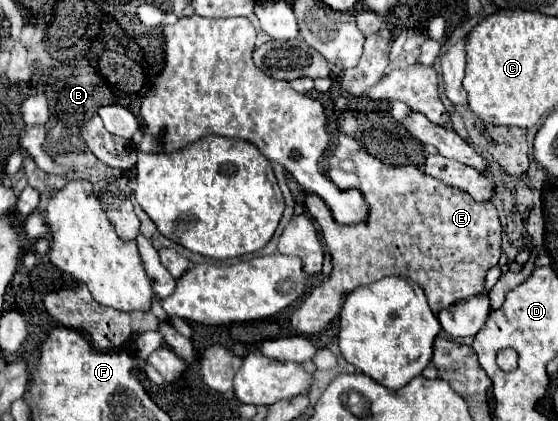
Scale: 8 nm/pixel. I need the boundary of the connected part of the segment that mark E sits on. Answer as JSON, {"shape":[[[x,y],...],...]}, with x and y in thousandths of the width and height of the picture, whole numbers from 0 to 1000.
{"shape":[[[642,361],[631,375],[638,385],[638,418],[645,423],[645,451],[649,466],[656,470],[659,485],[659,518],[642,532],[606,532],[599,527],[599,513],[591,494],[577,480],[573,466],[552,458],[545,475],[545,487],[573,532],[581,575],[595,603],[595,656],[591,665],[581,665],[577,675],[566,679],[556,703],[538,722],[538,732],[527,736],[523,746],[523,774],[538,793],[570,793],[581,774],[588,774],[609,741],[620,703],[652,675],[674,670],[688,656],[717,651],[746,675],[756,679],[756,689],[767,703],[767,722],[778,746],[785,746],[792,732],[806,727],[810,717],[853,703],[867,689],[867,660],[871,646],[892,627],[892,613],[900,603],[896,594],[896,561],[900,561],[900,537],[892,523],[892,499],[885,494],[882,480],[853,480],[842,470],[842,461],[799,442],[785,432],[781,423],[753,409],[746,394],[720,394],[720,399],[695,399],[681,380],[667,375],[656,361]]]}

